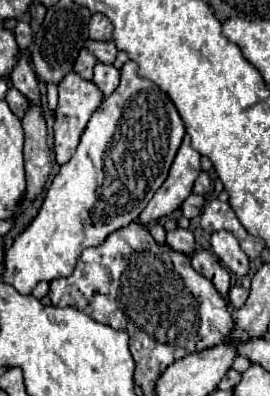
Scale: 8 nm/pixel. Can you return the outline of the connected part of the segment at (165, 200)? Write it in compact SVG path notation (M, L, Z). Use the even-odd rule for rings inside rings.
M186 135L170 167L168 179L164 181L160 191L156 191L148 207L140 213L142 225L154 223L158 221L158 217L166 217L172 211L176 211L184 203L184 199L192 193L192 185L198 175L200 175L200 153L192 149L190 137Z

